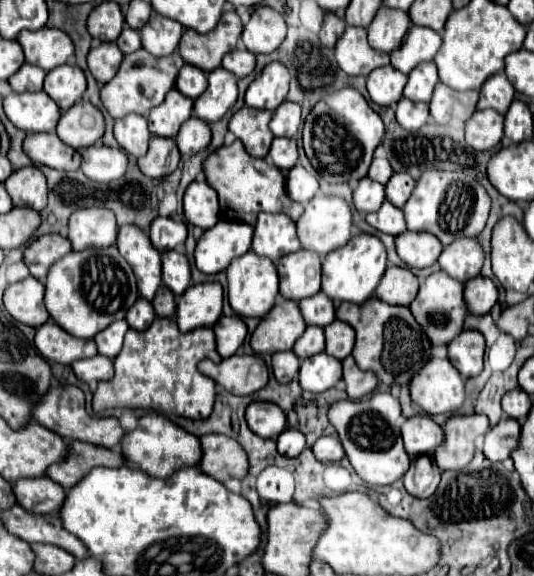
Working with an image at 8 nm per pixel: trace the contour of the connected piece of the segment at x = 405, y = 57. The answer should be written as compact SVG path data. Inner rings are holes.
M411 26L403 44L399 50L391 52L391 64L401 70L403 74L409 74L417 64L429 62L435 58L435 54L441 48L441 34L431 28Z

